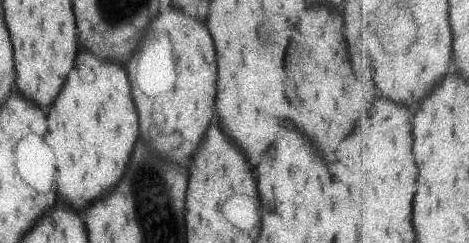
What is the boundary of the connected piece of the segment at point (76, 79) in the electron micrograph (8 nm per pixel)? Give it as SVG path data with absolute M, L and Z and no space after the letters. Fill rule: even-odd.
M89 52L77 54L75 66L69 72L61 92L49 108L45 108L45 142L51 144L57 158L57 196L61 202L71 204L77 210L85 210L87 204L101 194L109 192L121 178L133 144L137 140L137 116L131 100L128 76L121 65L99 62Z

